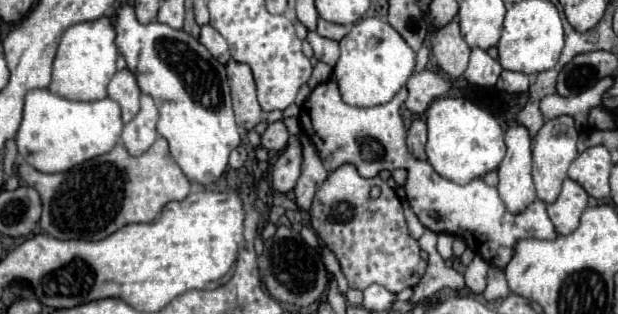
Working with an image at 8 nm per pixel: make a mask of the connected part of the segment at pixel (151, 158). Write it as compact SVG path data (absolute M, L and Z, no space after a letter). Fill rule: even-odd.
M157 138L155 144L137 158L133 158L125 150L123 144L117 144L111 152L101 154L101 156L97 156L69 172L61 172L61 174L43 174L43 172L37 172L33 166L21 162L19 176L41 194L43 216L41 216L39 224L45 234L49 234L57 240L103 240L127 224L151 222L165 204L183 200L191 190L191 182L185 178L181 168L171 158L165 138Z

